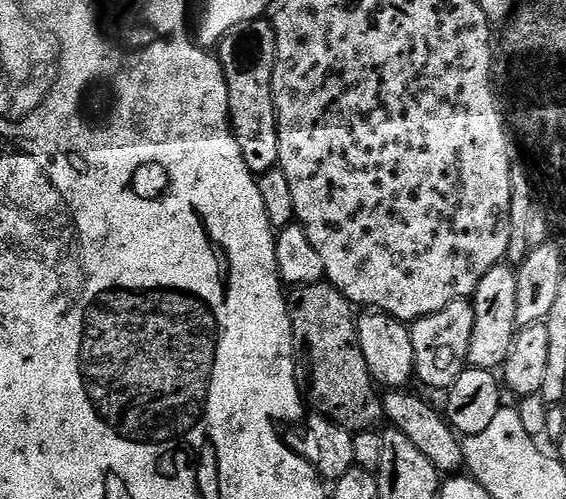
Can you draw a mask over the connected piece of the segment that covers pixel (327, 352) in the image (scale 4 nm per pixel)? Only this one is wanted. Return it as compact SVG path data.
M327 283L293 288L287 294L287 299L293 338L308 348L308 361L312 364L315 412L329 417L344 429L375 430L376 424L385 420L384 403L358 341L358 313L352 302Z

